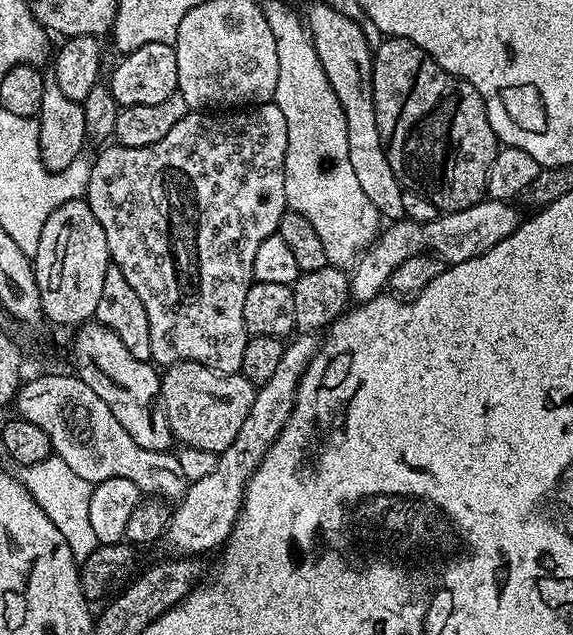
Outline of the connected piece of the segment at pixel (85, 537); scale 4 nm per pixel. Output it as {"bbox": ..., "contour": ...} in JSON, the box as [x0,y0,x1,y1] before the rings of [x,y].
{"bbox":[18,454,98,562],"contour":[[[51,454],[38,464],[23,466],[18,472],[19,482],[25,487],[33,499],[40,504],[45,515],[52,520],[52,524],[60,529],[72,548],[73,556],[79,562],[87,559],[88,556],[98,547],[96,532],[89,523],[89,501],[93,483],[81,479],[58,455]]]}

